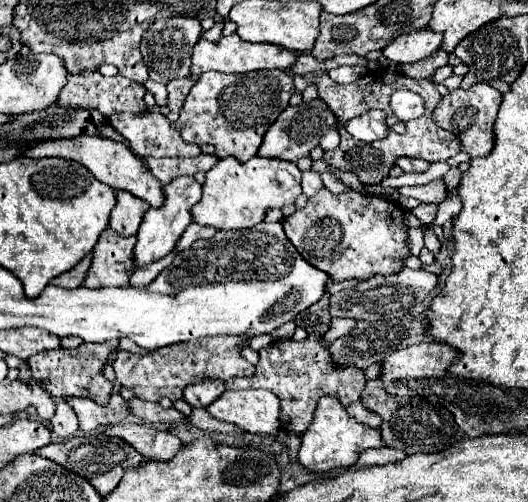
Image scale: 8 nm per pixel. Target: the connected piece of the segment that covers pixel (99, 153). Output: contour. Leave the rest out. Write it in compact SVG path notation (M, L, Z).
M75 136L75 138L65 138L65 140L49 140L49 142L41 142L33 148L29 148L25 152L25 156L37 156L37 158L45 158L45 156L61 156L61 158L69 158L75 162L81 162L83 166L89 168L89 172L103 184L111 186L113 190L125 190L131 192L133 196L149 202L153 208L161 208L163 202L163 184L153 176L153 172L149 172L149 168L145 168L143 158L139 158L135 152L131 152L129 146L115 142L111 138L103 138L103 136Z

